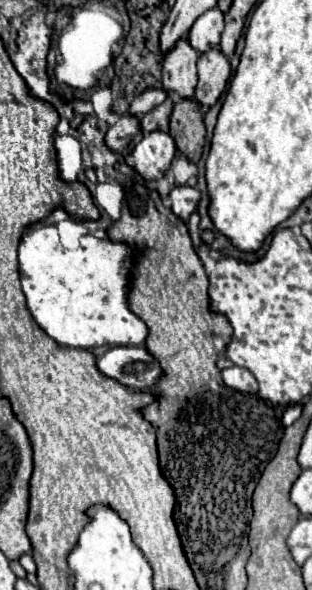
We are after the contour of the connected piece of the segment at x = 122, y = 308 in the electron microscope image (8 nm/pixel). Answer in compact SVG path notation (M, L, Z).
M54 224L34 226L28 230L18 246L20 280L22 292L26 296L28 308L36 324L58 344L70 348L96 348L96 346L142 346L148 338L148 326L128 308L128 290L134 278L134 268L138 262L138 250L126 242L100 240L90 234L80 238L76 250L66 250L60 244L58 230Z

